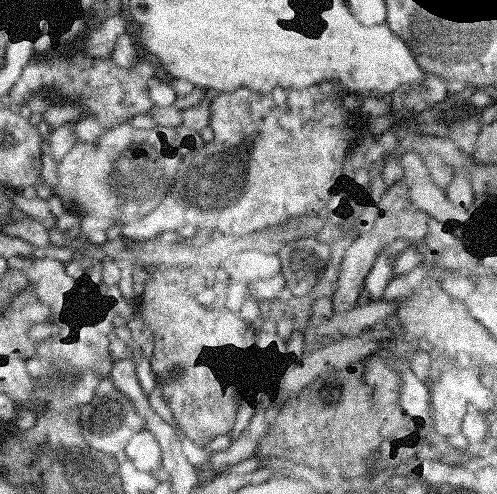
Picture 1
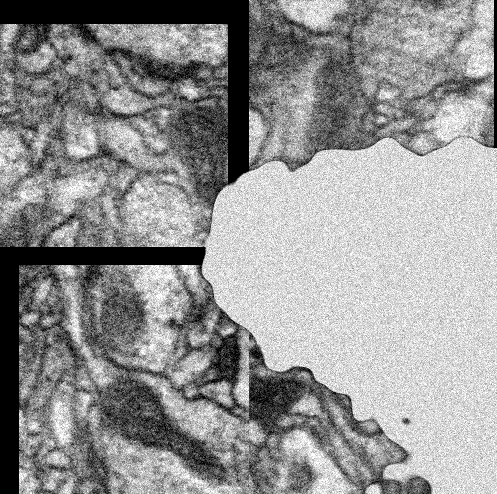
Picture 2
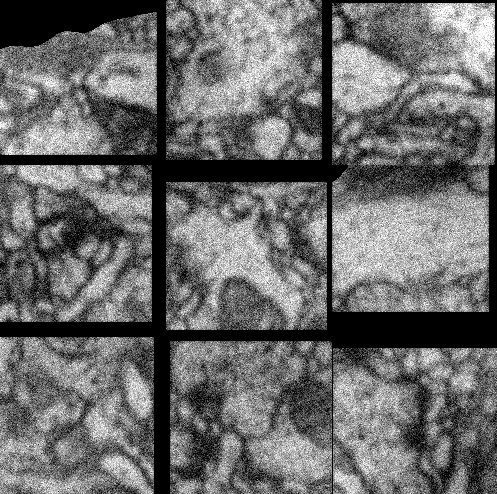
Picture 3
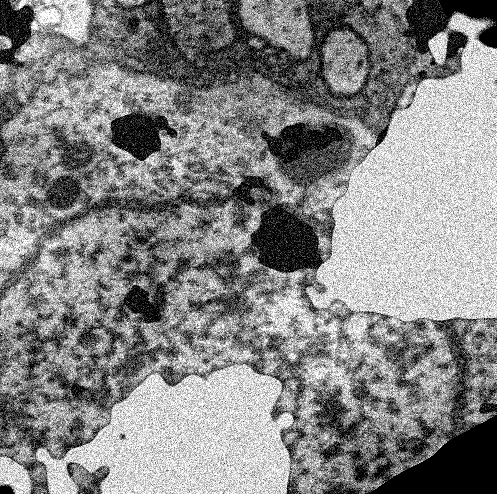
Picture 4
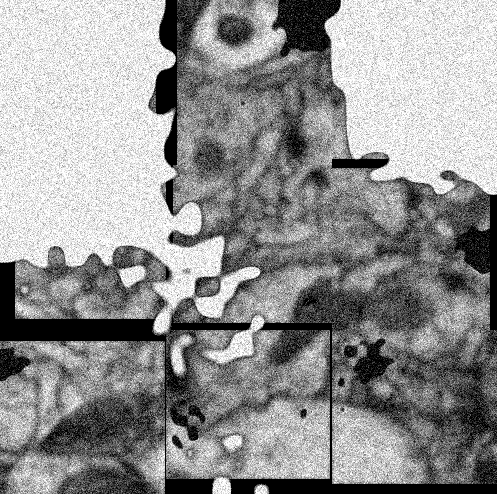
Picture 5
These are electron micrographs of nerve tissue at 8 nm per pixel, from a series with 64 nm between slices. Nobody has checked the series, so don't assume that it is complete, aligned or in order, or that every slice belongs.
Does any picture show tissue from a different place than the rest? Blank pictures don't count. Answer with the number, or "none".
4

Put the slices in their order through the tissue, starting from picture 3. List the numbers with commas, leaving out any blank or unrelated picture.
3, 1, 5, 2

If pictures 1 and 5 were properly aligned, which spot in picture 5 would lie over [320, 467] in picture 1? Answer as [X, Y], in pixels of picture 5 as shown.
[209, 82]

